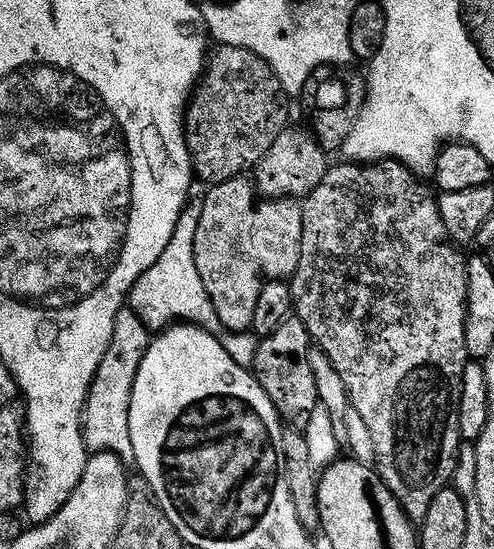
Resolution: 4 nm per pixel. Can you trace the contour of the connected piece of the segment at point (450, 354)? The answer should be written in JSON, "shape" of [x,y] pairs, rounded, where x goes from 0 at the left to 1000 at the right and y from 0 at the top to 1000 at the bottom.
{"shape":[[[779,288],[771,295],[706,295],[686,291],[686,297],[664,301],[658,321],[650,328],[650,335],[642,335],[642,342],[634,342],[634,350],[626,350],[621,359],[611,362],[613,399],[609,401],[609,466],[601,474],[601,488],[585,508],[589,525],[589,548],[593,552],[593,572],[609,583],[609,590],[617,590],[617,597],[626,605],[632,625],[644,636],[658,641],[658,648],[670,652],[670,661],[682,670],[682,678],[690,685],[690,692],[698,692],[698,707],[702,721],[711,727],[717,752],[739,761],[739,772],[747,778],[747,794],[755,794],[755,816],[759,818],[757,854],[765,856],[767,871],[787,889],[787,896],[796,896],[796,903],[812,918],[812,925],[824,936],[824,945],[834,954],[846,954],[860,947],[860,933],[868,933],[868,918],[877,913],[877,903],[885,903],[885,896],[893,896],[899,885],[915,876],[921,856],[921,840],[927,831],[927,816],[933,807],[929,794],[929,774],[925,772],[925,750],[929,749],[929,723],[933,721],[933,685],[941,663],[949,656],[945,650],[945,636],[941,634],[941,576],[945,574],[945,470],[935,463],[927,446],[907,439],[901,415],[893,408],[893,386],[889,384],[889,370],[883,355],[872,355],[874,341],[862,339],[862,330],[852,328],[850,319],[830,310],[818,295],[802,295],[798,288]]]}

